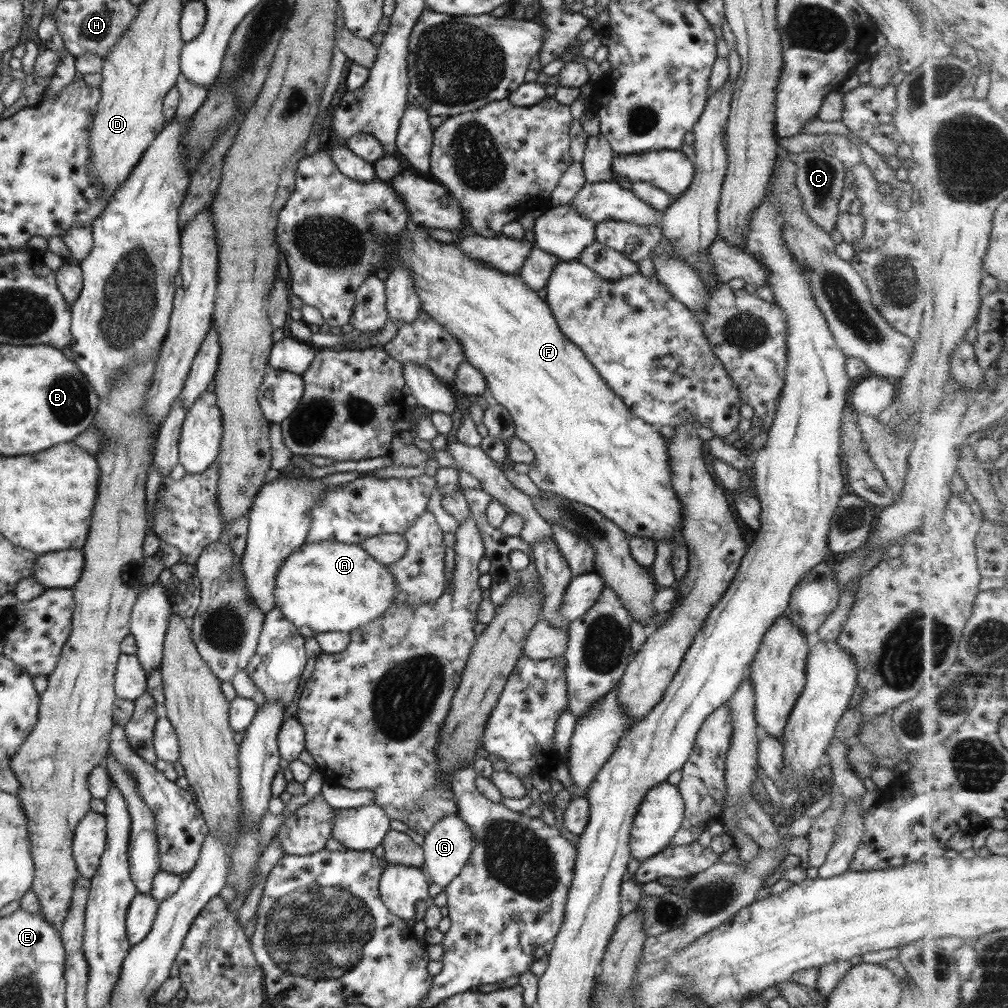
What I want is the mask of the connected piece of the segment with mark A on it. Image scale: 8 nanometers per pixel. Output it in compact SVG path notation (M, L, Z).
M321 541L311 544L301 544L287 558L277 571L273 596L277 607L285 620L288 620L298 633L314 636L321 632L347 632L363 626L379 618L394 604L396 584L389 569L379 561L371 558L361 545L343 544L334 541Z

